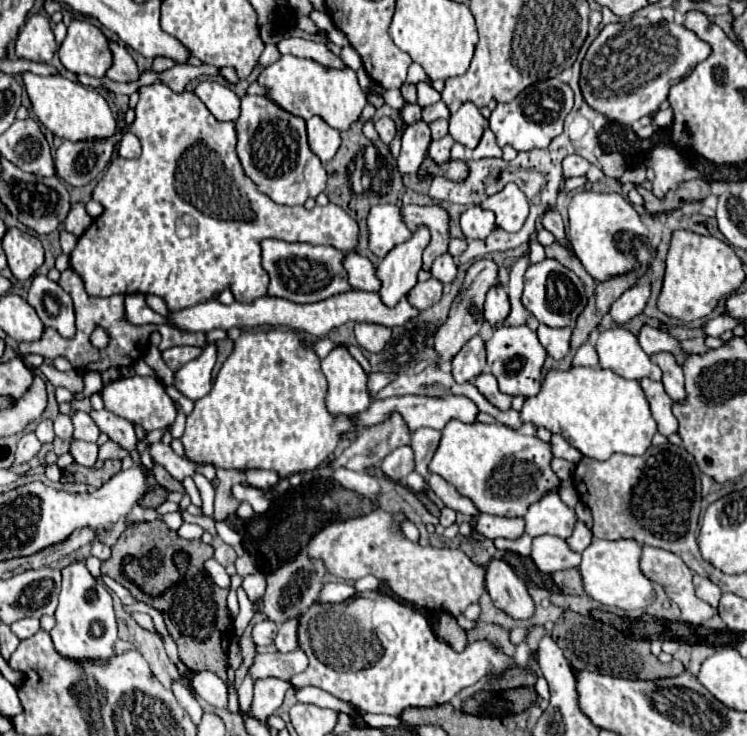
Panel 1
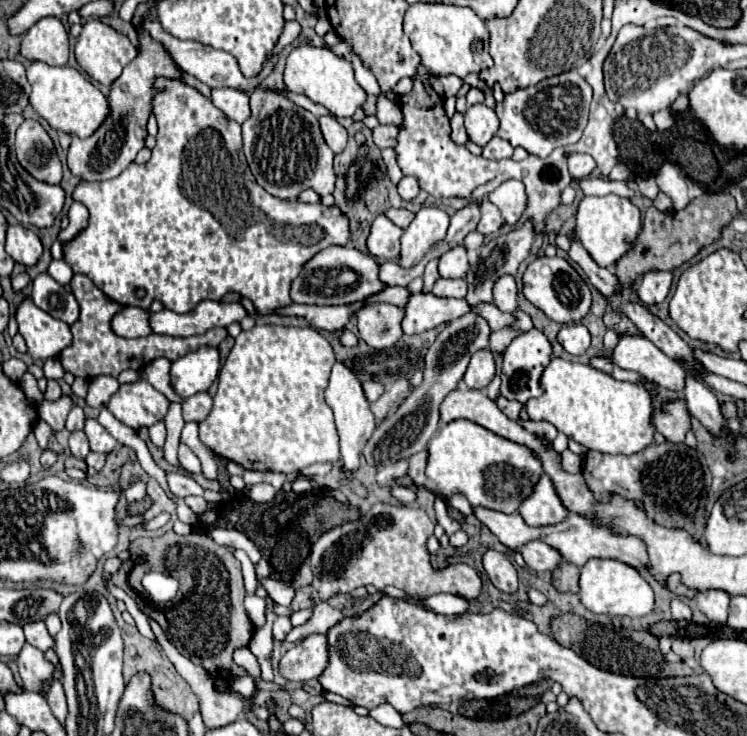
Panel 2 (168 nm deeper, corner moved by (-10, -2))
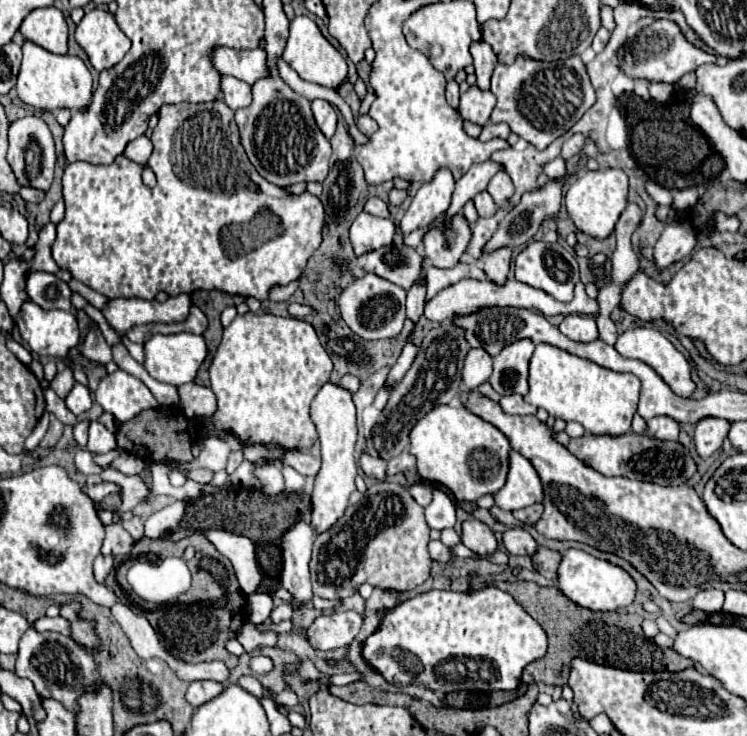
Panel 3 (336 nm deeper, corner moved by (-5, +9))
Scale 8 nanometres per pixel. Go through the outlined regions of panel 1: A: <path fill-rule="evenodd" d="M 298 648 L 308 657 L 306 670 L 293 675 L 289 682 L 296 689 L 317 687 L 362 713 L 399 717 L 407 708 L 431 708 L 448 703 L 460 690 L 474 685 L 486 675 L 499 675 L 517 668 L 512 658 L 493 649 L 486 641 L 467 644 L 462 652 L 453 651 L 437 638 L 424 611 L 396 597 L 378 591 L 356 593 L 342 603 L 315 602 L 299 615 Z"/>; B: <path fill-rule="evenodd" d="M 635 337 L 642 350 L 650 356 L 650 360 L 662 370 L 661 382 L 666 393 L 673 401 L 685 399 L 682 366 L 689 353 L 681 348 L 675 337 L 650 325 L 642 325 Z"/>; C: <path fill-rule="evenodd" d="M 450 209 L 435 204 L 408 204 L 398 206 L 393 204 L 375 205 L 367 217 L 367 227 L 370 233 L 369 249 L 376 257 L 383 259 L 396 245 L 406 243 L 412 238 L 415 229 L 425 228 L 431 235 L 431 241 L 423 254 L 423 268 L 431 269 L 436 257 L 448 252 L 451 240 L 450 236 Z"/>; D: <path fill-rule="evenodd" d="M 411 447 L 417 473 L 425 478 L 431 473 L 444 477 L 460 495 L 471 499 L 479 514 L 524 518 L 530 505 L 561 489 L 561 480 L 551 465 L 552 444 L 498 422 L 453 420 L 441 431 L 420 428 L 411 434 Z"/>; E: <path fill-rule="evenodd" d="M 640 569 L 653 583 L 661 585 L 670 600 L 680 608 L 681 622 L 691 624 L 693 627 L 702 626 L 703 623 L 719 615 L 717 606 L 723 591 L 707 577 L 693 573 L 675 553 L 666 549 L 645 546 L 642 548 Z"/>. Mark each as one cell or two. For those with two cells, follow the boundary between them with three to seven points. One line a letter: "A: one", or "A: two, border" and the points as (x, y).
A: one
B: two, border (649, 355), (661, 351), (670, 352), (681, 366)
C: two, border (401, 206), (403, 221), (412, 232)
D: two, border (441, 431), (437, 447), (427, 465), (430, 473)
E: two, border (694, 573), (692, 575), (694, 593), (716, 606)

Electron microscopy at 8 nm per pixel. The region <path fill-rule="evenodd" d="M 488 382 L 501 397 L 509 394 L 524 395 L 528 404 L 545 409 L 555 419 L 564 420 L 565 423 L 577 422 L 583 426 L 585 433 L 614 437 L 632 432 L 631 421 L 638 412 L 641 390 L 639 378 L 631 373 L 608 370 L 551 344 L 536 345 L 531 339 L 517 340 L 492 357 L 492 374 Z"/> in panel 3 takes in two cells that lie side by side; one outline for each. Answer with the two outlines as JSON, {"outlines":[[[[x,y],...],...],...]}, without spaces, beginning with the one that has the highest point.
{"outlines":[[[[531,339],[517,340],[492,357],[492,374],[488,382],[501,397],[525,395],[529,391],[528,370],[535,345]]],[[[542,343],[535,345],[533,355],[531,355],[528,384],[529,391],[524,395],[528,404],[536,406],[538,409],[545,409],[549,416],[564,420],[565,423],[572,421],[581,424],[585,433],[616,437],[632,432],[631,421],[635,413],[638,412],[641,382],[637,376],[631,373],[608,370],[608,368],[603,368],[591,360],[579,358],[579,356],[569,354],[566,350]]]]}

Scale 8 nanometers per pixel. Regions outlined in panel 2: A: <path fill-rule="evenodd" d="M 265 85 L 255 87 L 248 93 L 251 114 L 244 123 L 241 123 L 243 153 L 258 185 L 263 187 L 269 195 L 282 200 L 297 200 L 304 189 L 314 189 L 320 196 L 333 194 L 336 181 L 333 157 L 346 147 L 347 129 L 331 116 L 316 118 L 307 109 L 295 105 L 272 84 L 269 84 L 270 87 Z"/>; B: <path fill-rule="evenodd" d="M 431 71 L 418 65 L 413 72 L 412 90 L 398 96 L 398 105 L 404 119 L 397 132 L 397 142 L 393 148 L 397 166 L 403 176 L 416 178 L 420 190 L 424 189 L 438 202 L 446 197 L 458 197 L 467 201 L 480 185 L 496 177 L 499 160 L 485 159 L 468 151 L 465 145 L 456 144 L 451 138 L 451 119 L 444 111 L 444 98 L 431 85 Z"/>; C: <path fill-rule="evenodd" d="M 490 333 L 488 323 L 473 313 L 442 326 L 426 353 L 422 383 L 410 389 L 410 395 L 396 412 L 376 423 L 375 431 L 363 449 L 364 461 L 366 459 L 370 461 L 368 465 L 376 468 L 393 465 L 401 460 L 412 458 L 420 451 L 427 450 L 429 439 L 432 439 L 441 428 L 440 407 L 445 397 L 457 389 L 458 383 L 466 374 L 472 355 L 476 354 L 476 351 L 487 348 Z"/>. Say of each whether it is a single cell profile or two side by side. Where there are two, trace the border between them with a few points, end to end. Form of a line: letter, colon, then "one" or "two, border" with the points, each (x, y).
A: two, border (319, 118), (318, 126), (321, 134), (327, 146), (335, 153)
B: one
C: one

